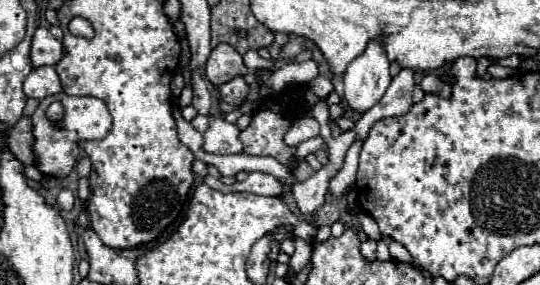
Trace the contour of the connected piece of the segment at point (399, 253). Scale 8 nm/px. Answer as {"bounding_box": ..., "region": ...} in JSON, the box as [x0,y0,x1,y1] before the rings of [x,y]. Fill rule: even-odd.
{"bounding_box":[384,237,412,265],"region":[[[384,237],[384,241],[388,243],[388,247],[390,247],[390,255],[392,255],[396,261],[402,261],[402,263],[410,263],[410,265],[412,265],[412,259],[410,259],[408,251],[406,251],[400,243],[396,243],[396,241],[392,241],[392,239],[386,239],[386,237]]]}

